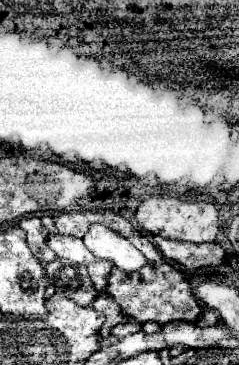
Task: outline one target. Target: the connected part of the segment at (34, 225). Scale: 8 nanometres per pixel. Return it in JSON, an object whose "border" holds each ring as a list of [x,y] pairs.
{"border":[[[22,218],[18,226],[26,232],[26,242],[28,242],[30,250],[34,252],[34,256],[40,258],[40,262],[48,264],[48,262],[56,260],[56,254],[46,244],[48,230],[42,226],[42,222],[38,218]]]}

